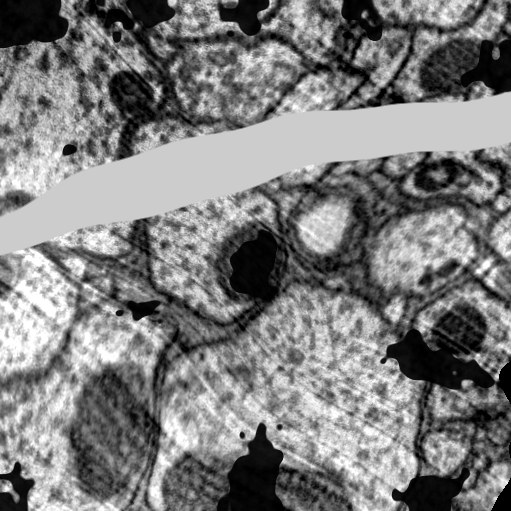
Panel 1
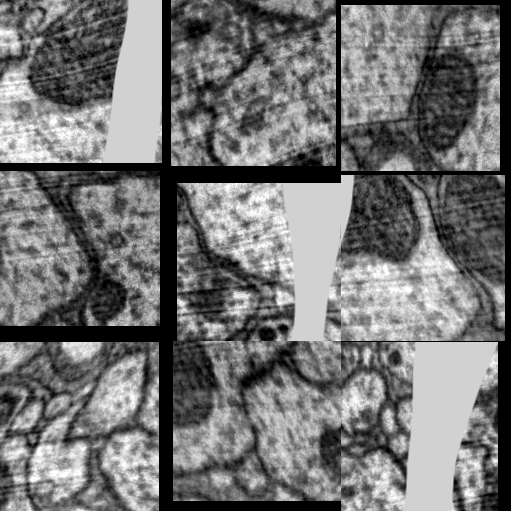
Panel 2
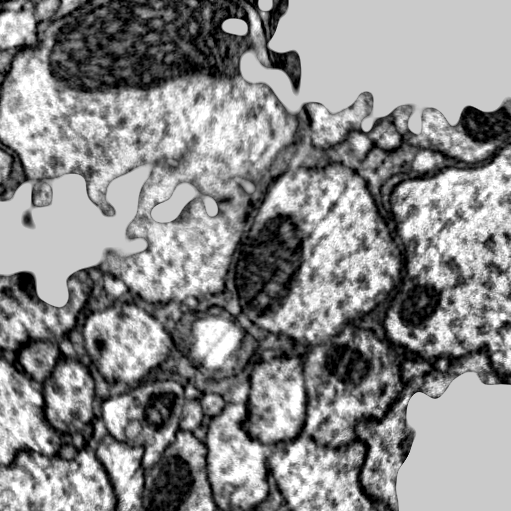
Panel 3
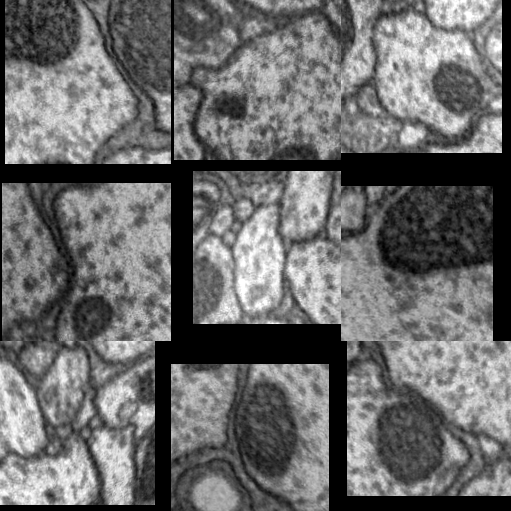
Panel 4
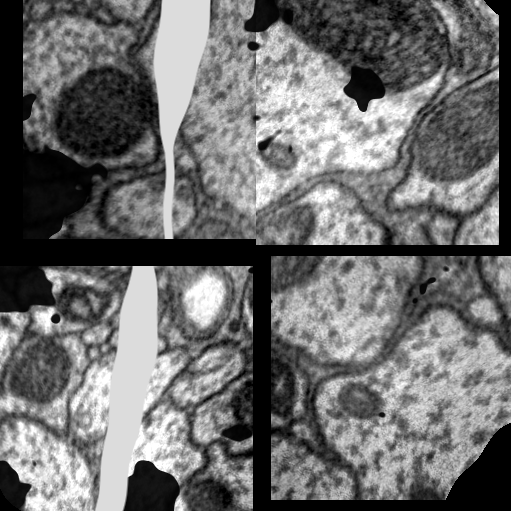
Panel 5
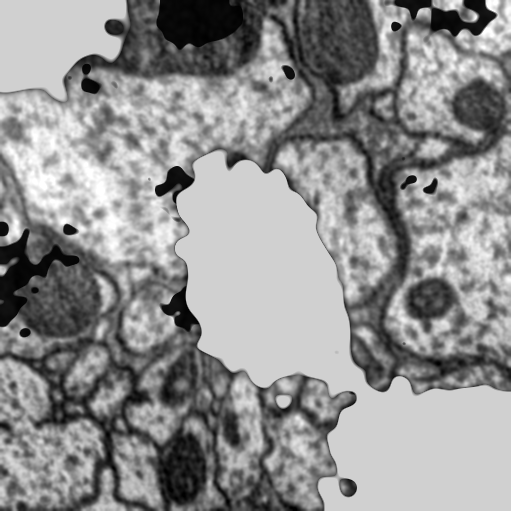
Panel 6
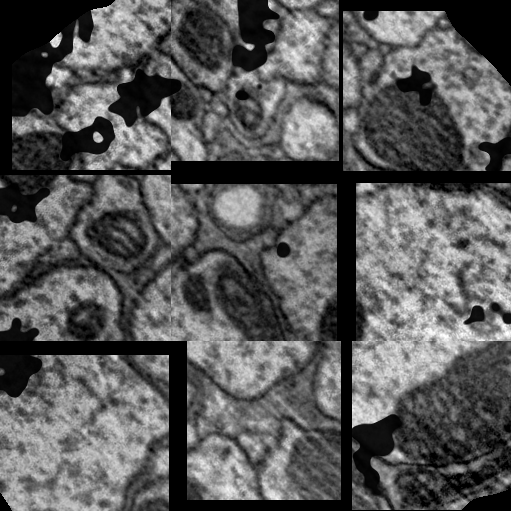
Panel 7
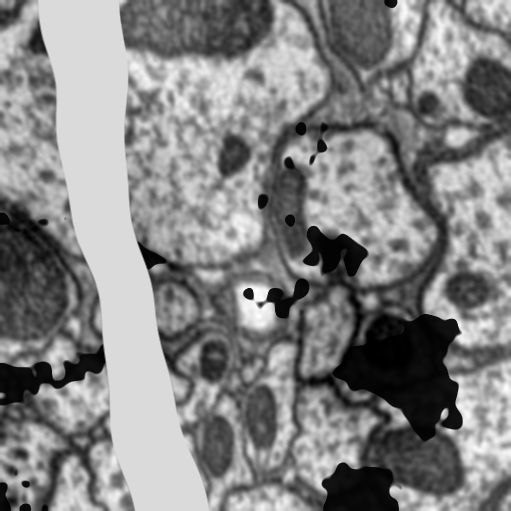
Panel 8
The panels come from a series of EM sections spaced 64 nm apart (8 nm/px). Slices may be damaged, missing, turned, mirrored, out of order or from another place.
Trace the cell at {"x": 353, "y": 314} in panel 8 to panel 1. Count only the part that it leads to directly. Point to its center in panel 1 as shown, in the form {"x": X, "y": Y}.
{"x": 305, "y": 103}

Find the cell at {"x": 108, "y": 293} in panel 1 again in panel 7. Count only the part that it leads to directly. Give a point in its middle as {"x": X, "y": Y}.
{"x": 255, "y": 448}

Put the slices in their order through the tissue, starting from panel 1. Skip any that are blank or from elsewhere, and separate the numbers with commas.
1, 2, 3, 4, 5, 6, 7, 8

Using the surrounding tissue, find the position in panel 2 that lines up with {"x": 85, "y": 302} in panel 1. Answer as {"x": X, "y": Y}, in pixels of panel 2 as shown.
{"x": 257, "y": 469}

